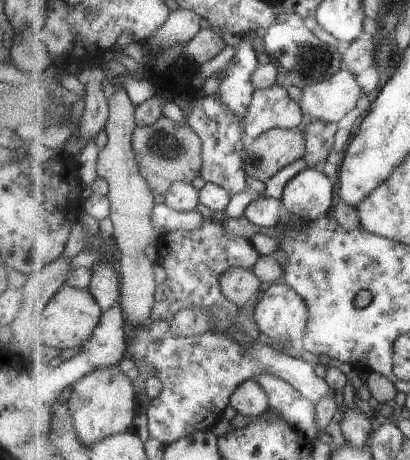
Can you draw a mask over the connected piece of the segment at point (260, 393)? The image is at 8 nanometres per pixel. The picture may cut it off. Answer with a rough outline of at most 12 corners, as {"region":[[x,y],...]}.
{"region":[[257,379],[241,383],[230,405],[242,421],[272,407],[269,393]]}

